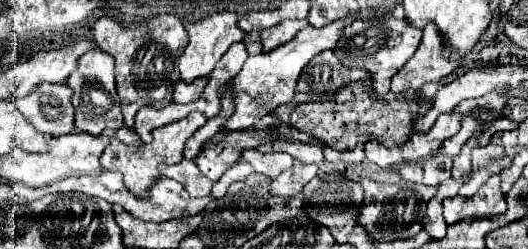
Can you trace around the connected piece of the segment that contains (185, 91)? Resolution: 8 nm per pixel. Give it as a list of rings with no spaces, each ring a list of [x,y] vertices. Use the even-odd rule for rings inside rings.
[[[203,77],[203,81],[193,81],[191,85],[187,85],[185,81],[177,81],[173,101],[175,103],[193,103],[193,101],[197,101],[199,95],[203,93],[207,81],[209,81],[209,77]]]

